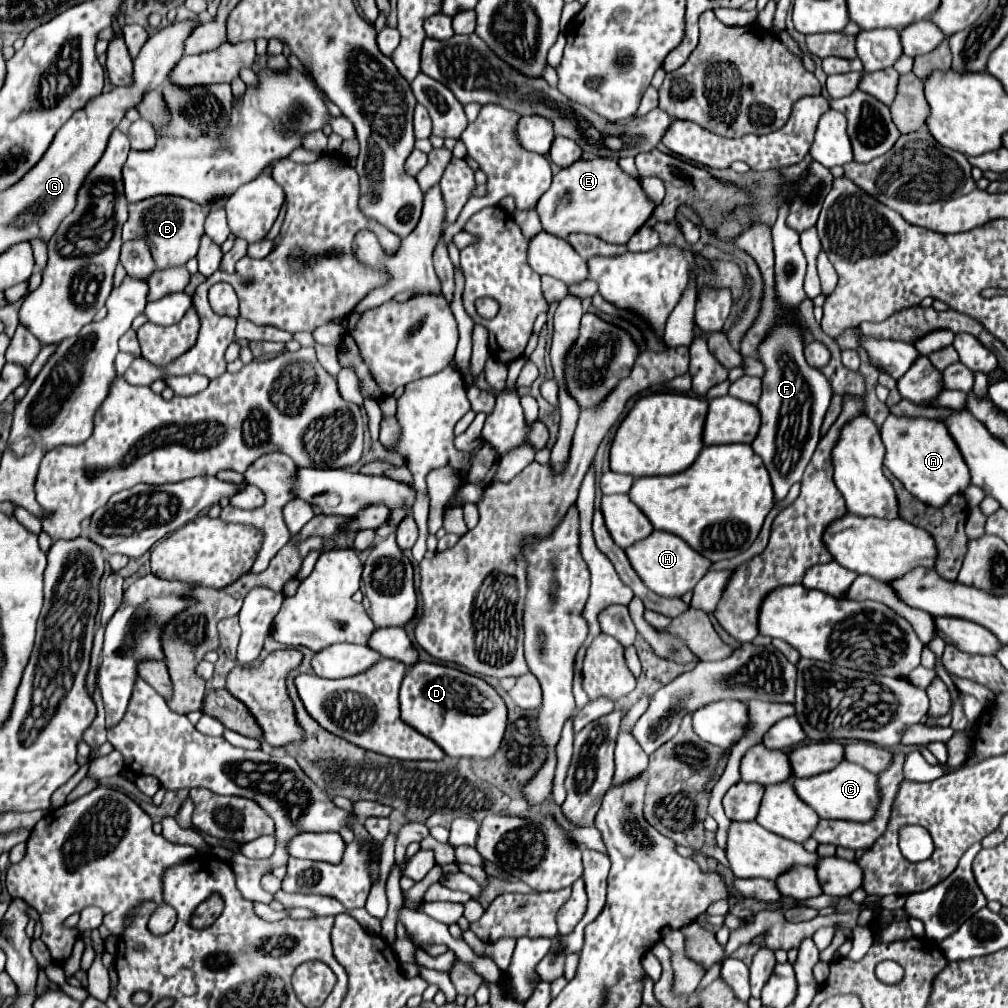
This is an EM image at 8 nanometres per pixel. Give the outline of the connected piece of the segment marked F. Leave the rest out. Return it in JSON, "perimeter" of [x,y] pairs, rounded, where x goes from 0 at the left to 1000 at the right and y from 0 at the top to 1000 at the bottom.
{"perimeter":[[[787,321],[771,323],[753,343],[753,353],[761,369],[757,373],[757,393],[751,401],[755,409],[755,425],[745,444],[757,454],[765,472],[769,496],[777,496],[783,484],[795,476],[799,462],[814,437],[813,427],[826,393],[820,375],[799,359],[797,343],[797,327]]]}

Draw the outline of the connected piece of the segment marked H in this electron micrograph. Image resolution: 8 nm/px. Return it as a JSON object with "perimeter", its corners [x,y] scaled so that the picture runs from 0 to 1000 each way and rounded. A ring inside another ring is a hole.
{"perimeter":[[[648,526],[644,534],[638,534],[636,538],[630,538],[628,542],[620,544],[620,550],[628,565],[640,577],[640,581],[650,589],[662,593],[676,593],[680,587],[688,585],[688,581],[699,571],[699,567],[705,562],[705,558],[691,550],[688,544],[684,544],[680,536],[654,526]]]}

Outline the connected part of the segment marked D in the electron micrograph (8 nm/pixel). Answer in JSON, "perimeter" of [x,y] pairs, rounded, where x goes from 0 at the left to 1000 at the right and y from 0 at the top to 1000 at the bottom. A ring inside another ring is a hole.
{"perimeter":[[[412,657],[402,667],[396,696],[400,716],[430,734],[443,750],[485,752],[499,736],[503,720],[501,696],[475,671],[467,671],[439,659]]]}

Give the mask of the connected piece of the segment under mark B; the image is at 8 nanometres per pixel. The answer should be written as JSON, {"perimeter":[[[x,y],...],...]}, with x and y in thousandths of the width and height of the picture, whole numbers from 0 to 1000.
{"perimeter":[[[154,194],[136,202],[128,202],[128,218],[122,224],[122,240],[134,236],[144,238],[150,246],[154,264],[160,268],[182,264],[197,248],[203,216],[203,208],[189,198],[178,194]]]}

